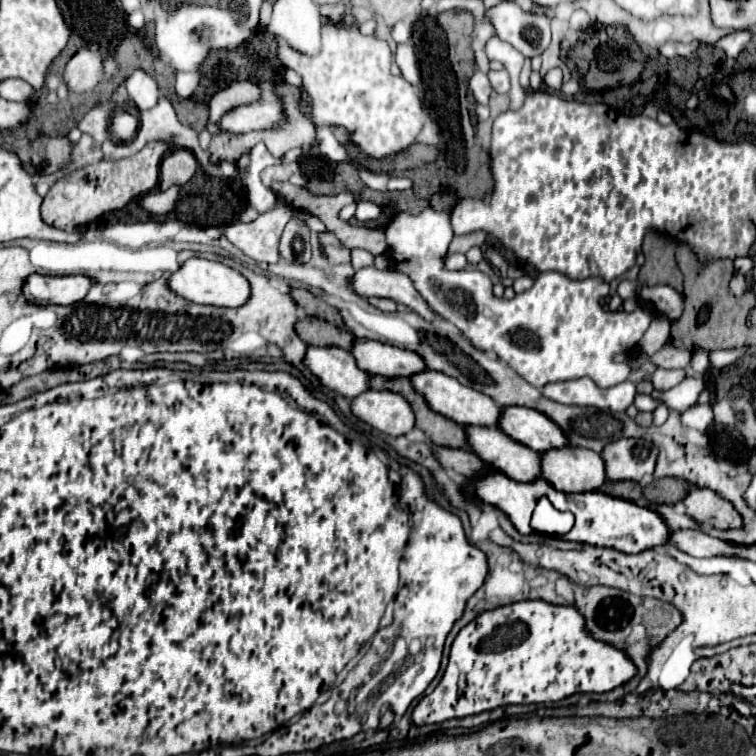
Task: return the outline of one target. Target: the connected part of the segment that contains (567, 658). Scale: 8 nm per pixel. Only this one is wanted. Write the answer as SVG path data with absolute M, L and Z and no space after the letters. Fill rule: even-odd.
M517 601L477 615L455 637L443 679L435 687L435 691L431 695L425 695L413 709L413 723L441 723L447 719L469 717L515 703L561 701L575 693L605 693L627 683L637 673L629 657L625 657L625 653L621 653L619 649L613 649L613 645L593 641L593 637L589 637L583 627L585 621L581 621L577 609L569 605L549 605L545 601ZM461 675L465 675L463 691L459 689Z

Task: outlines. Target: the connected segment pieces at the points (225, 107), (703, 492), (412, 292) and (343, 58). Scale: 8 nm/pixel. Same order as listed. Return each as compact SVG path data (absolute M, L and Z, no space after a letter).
M235 81L227 89L221 89L213 95L211 105L213 113L209 115L209 123L217 125L221 123L221 117L229 111L241 107L241 105L253 105L261 99L261 87L251 81Z
M691 489L683 503L687 515L697 523L709 523L715 529L741 527L741 515L729 505L729 501L721 501L711 489Z
M375 267L359 269L353 279L353 289L361 297L367 297L367 299L369 297L387 297L397 303L403 303L427 321L441 319L419 295L413 281L401 271L379 271Z
M343 21L337 25L323 25L323 47L321 53L315 57L305 57L303 53L297 53L285 41L277 37L277 53L275 63L281 67L291 67L303 77L303 85L311 97L313 103L313 117L311 121L315 125L343 125L351 137L353 143L357 143L363 153L375 159L383 159L389 155L395 155L403 149L407 149L423 125L423 103L417 97L415 89L401 77L391 75L391 49L385 41L377 39L375 35L361 35L357 27L345 29Z

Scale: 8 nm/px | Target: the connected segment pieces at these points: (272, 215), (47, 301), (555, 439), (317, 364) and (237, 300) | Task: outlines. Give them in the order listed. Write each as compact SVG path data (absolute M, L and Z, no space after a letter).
M279 205L273 211L259 215L253 223L231 223L223 229L223 233L235 247L239 247L251 259L259 263L277 263L281 259L279 239L283 227L287 225L287 217L289 207Z
M35 273L23 281L23 297L31 305L71 305L85 297L91 283L85 275L47 277Z
M505 407L501 411L497 427L513 441L527 445L529 449L539 453L567 445L563 431L557 429L557 425L553 425L553 421L549 421L543 413L537 413L529 407Z
M309 345L303 357L303 365L315 377L319 377L323 387L337 391L347 399L353 399L357 393L369 389L369 373L357 369L353 355L345 349Z
M201 257L187 259L175 273L171 273L171 277L167 279L167 287L191 303L215 305L215 307L239 307L251 295L249 283L241 273L237 273L235 269L231 269L219 261L209 261L209 259L201 259Z

